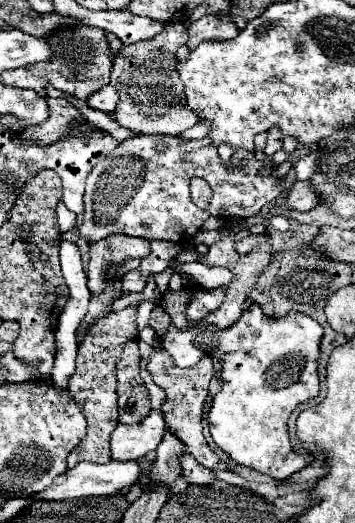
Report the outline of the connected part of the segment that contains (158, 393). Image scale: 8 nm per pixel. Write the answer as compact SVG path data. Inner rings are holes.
M190 286L188 292L192 294L186 316L188 316L188 330L178 330L174 324L170 324L168 332L164 336L158 336L154 328L144 328L138 334L138 346L140 346L140 374L142 380L150 392L152 398L152 412L146 420L140 424L124 426L118 424L112 432L112 458L140 458L148 452L156 450L160 444L166 422L162 414L164 404L164 390L160 386L154 386L150 374L146 372L148 358L156 350L168 352L178 366L188 368L194 366L196 360L210 356L212 360L220 362L220 392L214 396L214 410L208 412L208 424L210 434L214 442L220 446L224 454L236 464L248 466L252 470L264 472L272 476L274 480L286 480L294 472L302 470L312 462L312 456L298 454L292 450L288 440L288 426L286 420L290 418L292 410L314 396L318 396L318 348L322 338L322 328L316 320L290 312L284 318L266 318L260 304L250 304L238 322L234 322L232 328L220 330L218 326L208 326L202 320L218 308L220 300L224 300L226 286L206 290L200 286ZM122 446L124 456L122 456ZM138 450L138 452L134 452Z

